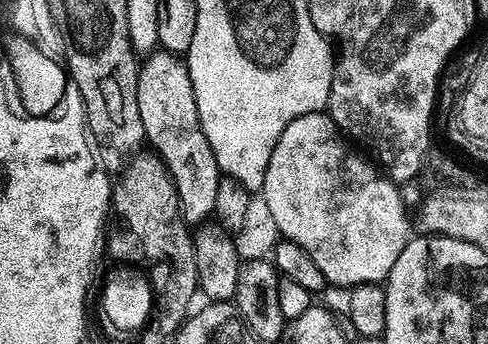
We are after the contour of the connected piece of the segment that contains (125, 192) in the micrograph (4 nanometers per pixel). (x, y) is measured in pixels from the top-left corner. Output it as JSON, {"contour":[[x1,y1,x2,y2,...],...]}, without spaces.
{"contour":[[137,154,121,172,119,181,113,186,112,207,123,222,130,225,132,234,137,234,147,242,147,247,152,254,157,254,160,259,171,259,175,267,184,267,184,263,192,263,192,269,197,269,197,255,193,247,191,230,180,214,180,202,177,197,177,189,173,185,172,177,165,167,163,160,154,154]]}

